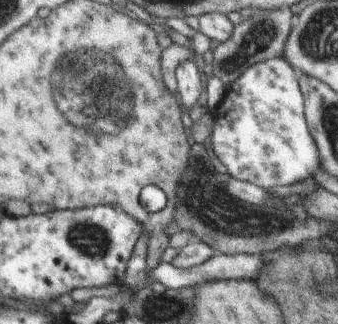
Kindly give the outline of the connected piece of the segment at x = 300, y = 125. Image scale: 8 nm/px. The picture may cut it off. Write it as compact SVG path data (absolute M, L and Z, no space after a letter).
M282 56L266 58L247 67L226 87L221 100L213 108L213 127L210 137L214 155L224 165L234 180L245 181L256 187L274 189L304 183L308 177L320 171L318 151L308 131L304 117L303 97L299 87L298 73Z

